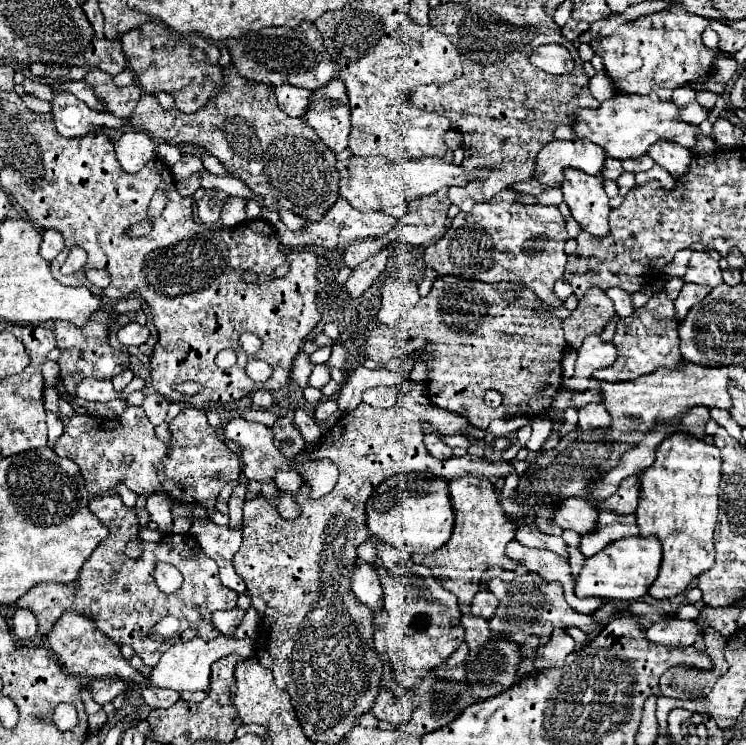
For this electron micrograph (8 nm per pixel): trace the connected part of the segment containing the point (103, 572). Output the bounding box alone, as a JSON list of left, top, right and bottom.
[16,495,238,667]

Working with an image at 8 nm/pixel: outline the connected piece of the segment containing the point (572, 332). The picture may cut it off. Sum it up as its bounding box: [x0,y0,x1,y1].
[562,287,614,349]

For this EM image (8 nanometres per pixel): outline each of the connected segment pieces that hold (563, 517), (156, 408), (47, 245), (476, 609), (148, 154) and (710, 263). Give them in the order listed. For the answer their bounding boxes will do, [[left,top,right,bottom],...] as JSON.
[[552,497,598,535],[144,393,170,425],[40,229,64,261],[470,589,498,621],[114,131,158,173],[684,251,722,287]]

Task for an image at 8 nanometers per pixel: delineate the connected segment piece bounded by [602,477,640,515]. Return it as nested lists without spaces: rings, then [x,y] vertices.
[[[626,477],[620,485],[620,489],[616,491],[616,495],[612,495],[610,499],[606,499],[602,503],[604,509],[612,509],[616,513],[634,513],[636,505],[638,505],[638,491],[640,491],[640,483],[638,477]]]

